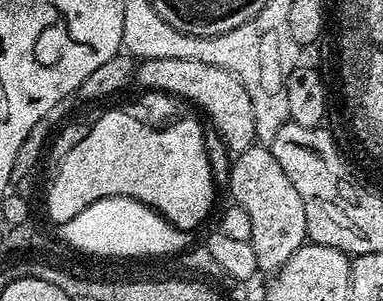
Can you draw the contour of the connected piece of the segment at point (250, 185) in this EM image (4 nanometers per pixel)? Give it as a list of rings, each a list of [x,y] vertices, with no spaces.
[[[265,145],[249,146],[243,154],[237,155],[230,166],[230,194],[233,205],[244,208],[252,223],[250,243],[256,252],[259,271],[277,272],[280,267],[293,256],[307,241],[306,217],[304,216],[304,200],[300,200],[300,192],[296,192],[296,184],[288,180],[284,168],[276,161],[276,156]]]

